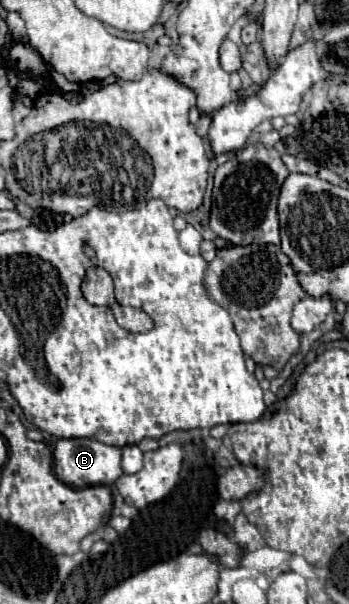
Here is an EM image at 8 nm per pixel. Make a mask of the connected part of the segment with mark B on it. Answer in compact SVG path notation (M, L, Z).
M67 438L67 440L57 440L53 448L55 456L55 470L59 478L71 486L111 486L121 474L121 448L119 446L109 446L93 438Z

